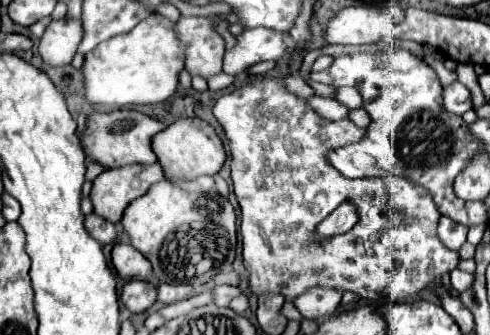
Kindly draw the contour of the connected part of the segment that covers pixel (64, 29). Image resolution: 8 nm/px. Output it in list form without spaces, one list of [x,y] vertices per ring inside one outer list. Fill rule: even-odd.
[[[77,18],[53,20],[39,42],[41,58],[51,66],[69,64],[83,38],[83,24]]]

